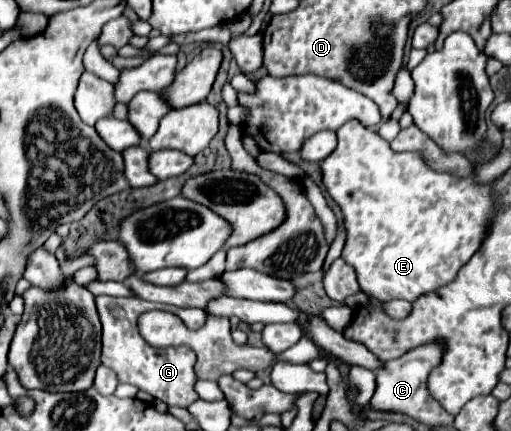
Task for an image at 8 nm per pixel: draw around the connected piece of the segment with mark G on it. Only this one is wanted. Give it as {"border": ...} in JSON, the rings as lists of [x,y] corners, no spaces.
{"border":[[[108,295],[96,297],[96,307],[102,321],[102,363],[116,373],[118,383],[136,385],[138,389],[150,393],[154,399],[160,399],[166,405],[188,407],[192,401],[198,399],[194,391],[196,383],[194,351],[188,345],[162,349],[148,345],[138,331],[138,317],[146,311],[160,309],[178,315],[188,329],[200,329],[204,325],[204,309],[174,309],[170,305],[142,301],[138,297],[108,297]]]}

